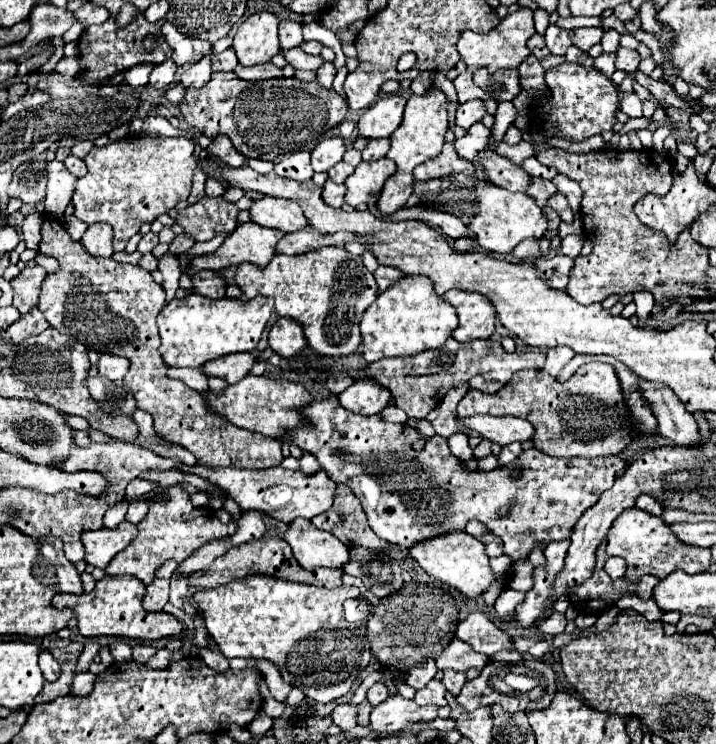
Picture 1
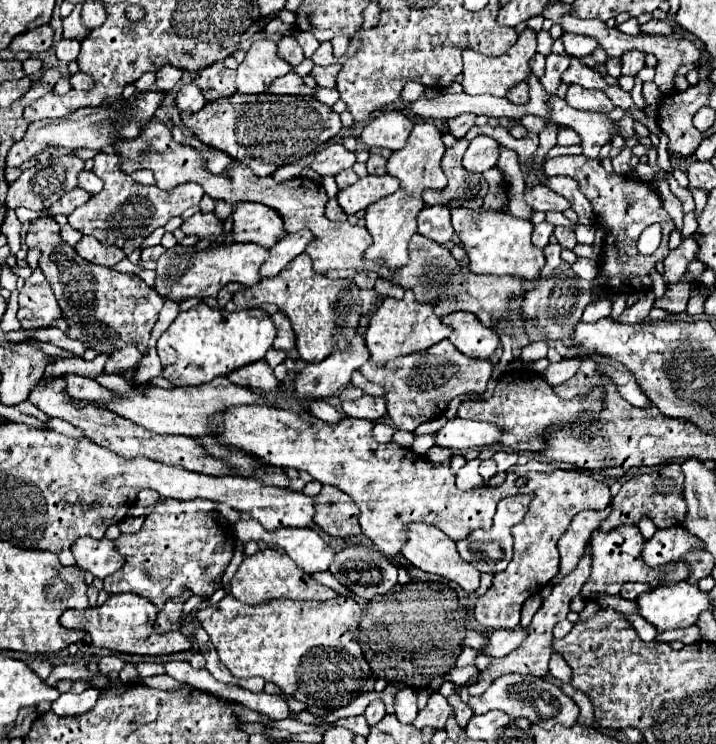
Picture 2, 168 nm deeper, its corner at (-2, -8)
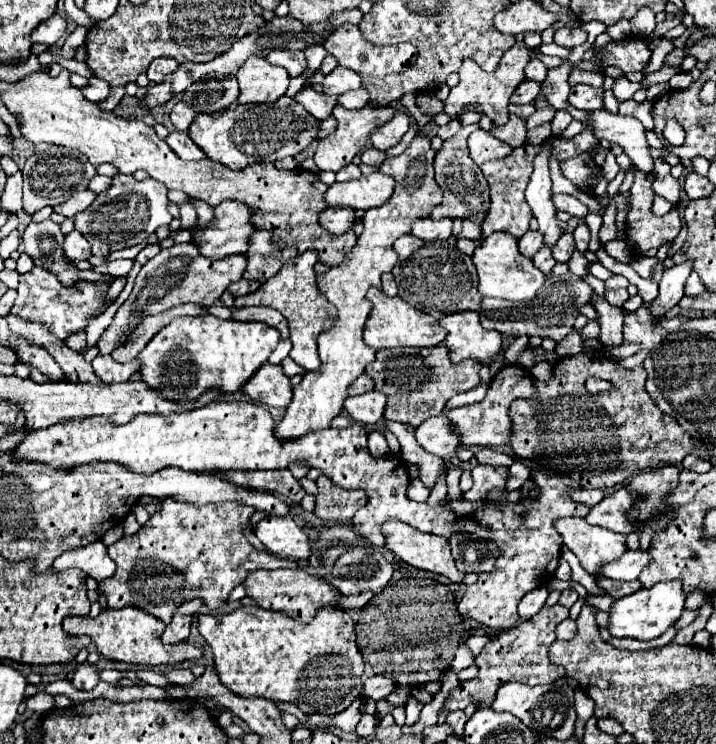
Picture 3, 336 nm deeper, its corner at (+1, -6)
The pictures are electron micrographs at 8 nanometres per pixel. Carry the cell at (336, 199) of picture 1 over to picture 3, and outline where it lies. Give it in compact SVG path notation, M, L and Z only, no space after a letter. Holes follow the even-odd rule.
M325 208L319 214L319 222L323 228L327 228L333 234L343 234L349 230L355 222L355 212L351 208Z

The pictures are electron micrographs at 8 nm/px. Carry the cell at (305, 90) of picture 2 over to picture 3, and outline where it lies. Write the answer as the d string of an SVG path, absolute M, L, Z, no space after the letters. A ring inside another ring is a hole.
M305 84L305 86L295 94L295 100L297 100L299 104L303 104L305 110L309 110L315 118L321 118L321 120L329 118L333 106L337 104L337 98L327 96L327 94L323 94L323 92L315 92L309 84Z

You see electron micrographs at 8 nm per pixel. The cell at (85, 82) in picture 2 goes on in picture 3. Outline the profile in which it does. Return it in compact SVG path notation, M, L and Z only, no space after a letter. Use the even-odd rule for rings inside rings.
M91 76L89 84L83 86L81 92L89 102L101 102L109 94L109 84L105 80L99 80L97 76Z

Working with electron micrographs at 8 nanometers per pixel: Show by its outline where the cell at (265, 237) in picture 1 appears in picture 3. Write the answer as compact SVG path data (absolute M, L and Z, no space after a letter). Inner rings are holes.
M195 242L173 244L171 248L161 250L155 258L151 258L145 266L141 266L129 298L121 304L111 326L103 332L103 336L97 342L99 354L111 354L111 350L123 344L129 332L149 314L159 314L187 302L201 304L201 306L215 304L231 282L241 280L245 266L247 266L245 254L231 254L227 258L215 260L215 258L203 256Z

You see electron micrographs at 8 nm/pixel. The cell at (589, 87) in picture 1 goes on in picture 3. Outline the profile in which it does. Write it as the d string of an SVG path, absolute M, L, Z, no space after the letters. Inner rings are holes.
M575 84L575 86L571 86L569 102L581 110L599 110L605 106L603 104L603 88L591 88L585 84Z

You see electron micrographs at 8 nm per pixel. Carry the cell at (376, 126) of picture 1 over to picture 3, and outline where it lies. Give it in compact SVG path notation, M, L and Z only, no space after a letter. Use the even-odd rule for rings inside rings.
M397 112L391 122L385 122L371 134L371 144L377 150L387 150L395 146L407 130L409 130L409 116L405 112Z

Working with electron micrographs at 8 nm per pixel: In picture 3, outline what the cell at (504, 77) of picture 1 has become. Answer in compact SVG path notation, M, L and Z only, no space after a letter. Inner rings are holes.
M525 80L517 86L517 90L511 96L511 104L531 104L533 98L539 94L541 86L533 80Z

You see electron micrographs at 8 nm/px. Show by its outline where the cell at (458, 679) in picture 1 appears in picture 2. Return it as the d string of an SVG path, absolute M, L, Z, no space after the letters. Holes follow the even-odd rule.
M452 694L450 698L448 698L448 702L450 702L450 706L454 708L454 716L456 716L456 720L458 720L458 724L464 728L466 724L468 724L468 720L472 718L472 710L468 708L468 704L464 704L462 700L460 700L460 696L458 694Z

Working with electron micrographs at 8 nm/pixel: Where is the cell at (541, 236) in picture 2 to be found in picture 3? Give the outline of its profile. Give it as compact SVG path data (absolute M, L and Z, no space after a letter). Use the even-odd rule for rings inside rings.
M529 230L527 234L523 234L521 238L519 238L519 250L521 250L521 254L525 254L525 256L533 256L539 248L543 246L543 234L539 232L539 230Z

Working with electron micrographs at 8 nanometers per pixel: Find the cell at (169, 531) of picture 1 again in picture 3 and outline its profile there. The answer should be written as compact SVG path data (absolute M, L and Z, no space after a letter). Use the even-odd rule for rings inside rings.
M165 498L161 510L157 510L137 534L123 536L107 548L117 564L115 574L99 582L99 590L107 596L107 606L139 606L167 624L173 610L193 598L201 598L209 610L217 610L229 598L229 592L245 580L245 576L237 576L243 570L247 574L257 568L299 568L293 560L255 550L241 534L237 510L245 510L245 524L249 524L249 516L255 510L241 502L189 506Z

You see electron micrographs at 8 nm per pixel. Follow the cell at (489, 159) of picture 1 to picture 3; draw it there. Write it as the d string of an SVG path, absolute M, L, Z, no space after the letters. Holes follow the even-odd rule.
M553 194L553 196L551 196L551 202L553 202L553 206L555 206L557 210L563 210L563 212L567 212L567 214L571 214L571 216L585 218L585 214L587 214L587 206L581 204L577 198L569 196L569 194Z

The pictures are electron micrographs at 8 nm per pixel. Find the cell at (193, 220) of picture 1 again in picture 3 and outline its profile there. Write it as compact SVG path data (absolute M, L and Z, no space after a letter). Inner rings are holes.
M183 204L181 206L181 226L183 228L193 228L197 222L197 216L195 216L195 210L191 204Z

